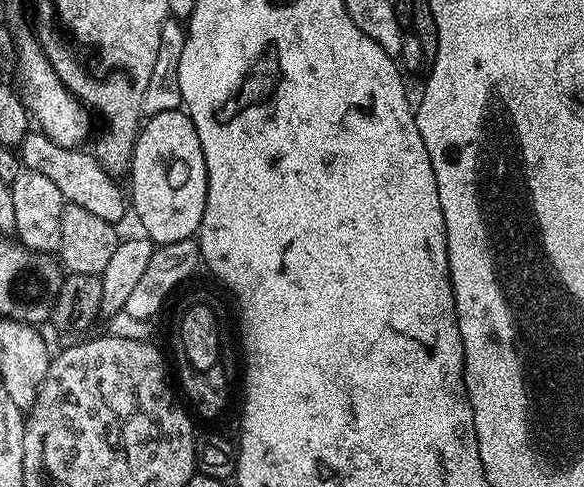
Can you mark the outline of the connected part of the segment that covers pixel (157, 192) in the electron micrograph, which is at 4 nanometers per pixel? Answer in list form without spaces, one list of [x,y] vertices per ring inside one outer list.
[[[178,109],[157,113],[140,126],[131,158],[130,179],[129,203],[133,208],[133,215],[135,211],[140,225],[147,230],[144,231],[146,238],[150,239],[153,244],[162,245],[185,241],[198,232],[207,200],[207,166],[205,153],[201,149],[201,137],[197,137],[197,129],[186,111]]]

